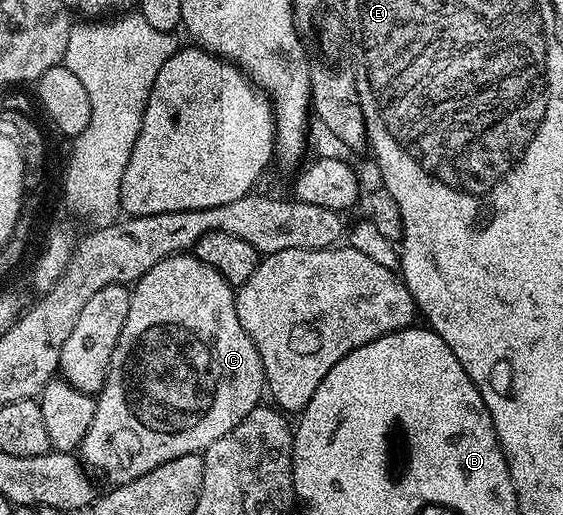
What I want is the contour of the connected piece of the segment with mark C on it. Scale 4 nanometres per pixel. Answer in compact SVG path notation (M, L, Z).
M192 253L169 255L167 259L161 259L159 263L152 265L152 269L148 269L148 273L144 273L144 277L140 277L138 282L133 284L128 317L124 317L124 329L120 329L118 344L110 358L110 368L106 371L106 380L101 391L96 395L96 413L92 417L92 425L88 425L88 433L84 433L84 441L80 448L80 458L83 464L95 476L103 475L108 481L107 484L110 485L127 483L136 481L136 477L144 477L144 473L156 469L156 465L164 465L164 461L204 453L212 445L212 441L220 441L224 433L236 429L252 413L254 407L263 402L262 395L264 397L264 392L267 390L264 365L261 364L256 345L252 343L248 333L240 325L235 292L230 282L220 277L220 273L212 269L212 265L204 265L204 261L200 261Z

